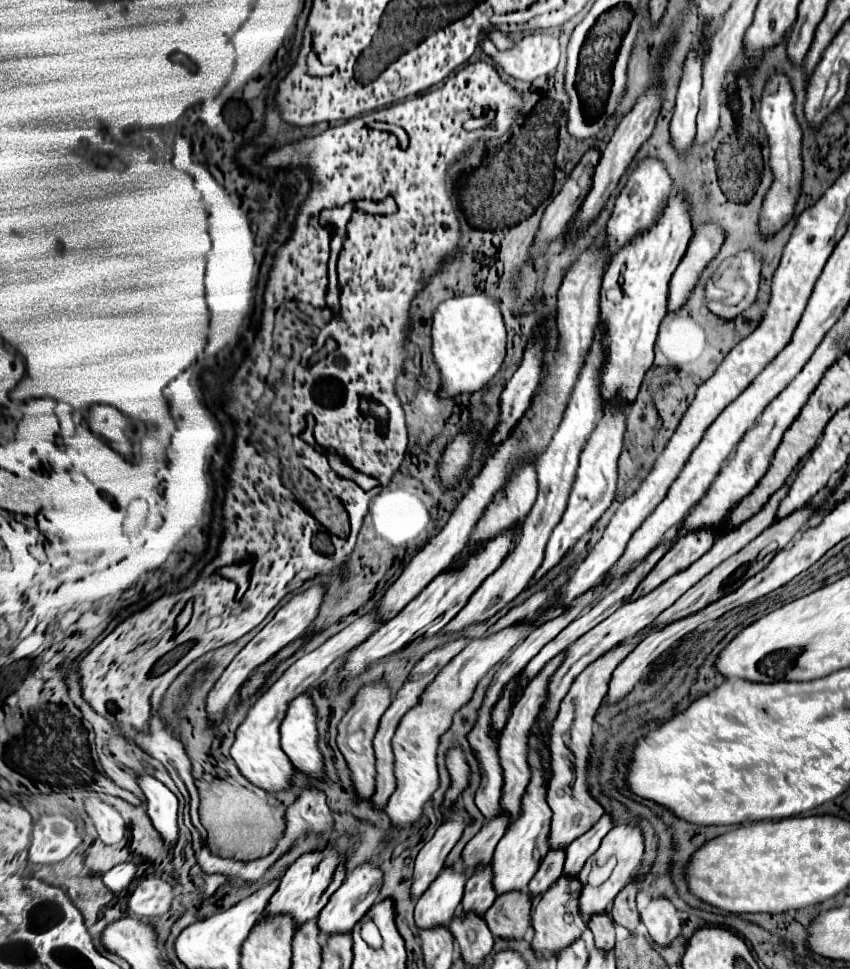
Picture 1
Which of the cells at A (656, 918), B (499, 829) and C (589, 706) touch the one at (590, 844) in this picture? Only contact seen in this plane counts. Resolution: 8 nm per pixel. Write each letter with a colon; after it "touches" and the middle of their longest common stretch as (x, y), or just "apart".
A: apart
B: apart
C: touches (585, 831)

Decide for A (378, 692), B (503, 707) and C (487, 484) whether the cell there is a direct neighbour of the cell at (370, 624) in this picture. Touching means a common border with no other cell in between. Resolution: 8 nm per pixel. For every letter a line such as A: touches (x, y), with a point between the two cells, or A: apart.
A: apart
B: apart
C: touches (378, 615)

